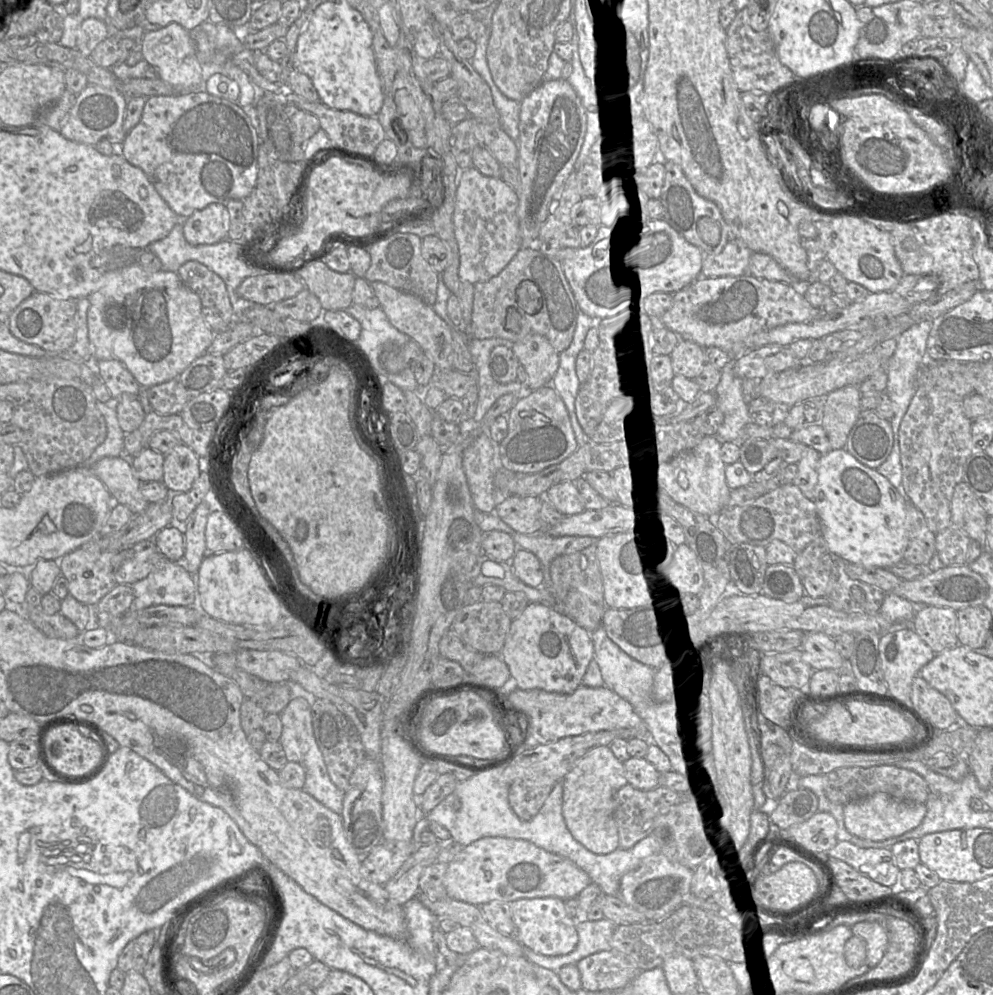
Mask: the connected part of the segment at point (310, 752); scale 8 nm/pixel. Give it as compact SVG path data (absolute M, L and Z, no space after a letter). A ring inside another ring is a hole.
M302 697L294 698L279 715L282 722L279 742L287 760L299 763L305 771L303 790L331 811L341 815L345 792L341 791L329 777L323 755L314 737L310 704Z

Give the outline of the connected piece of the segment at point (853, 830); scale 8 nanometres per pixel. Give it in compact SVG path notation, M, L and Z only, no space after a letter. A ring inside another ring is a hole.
M885 793L852 801L843 807L844 825L852 835L874 842L901 836L918 827L927 812L926 805L913 801L895 799Z

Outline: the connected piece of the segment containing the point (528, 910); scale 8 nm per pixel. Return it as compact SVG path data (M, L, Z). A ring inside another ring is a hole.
M558 897L523 898L510 903L516 926L516 939L534 952L547 955L565 955L579 943L577 922L568 912L566 900Z

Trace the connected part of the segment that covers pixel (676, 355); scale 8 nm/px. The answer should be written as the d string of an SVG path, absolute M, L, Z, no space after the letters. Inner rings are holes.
M680 340L673 349L669 361L675 376L694 380L705 365L704 349L695 343Z

